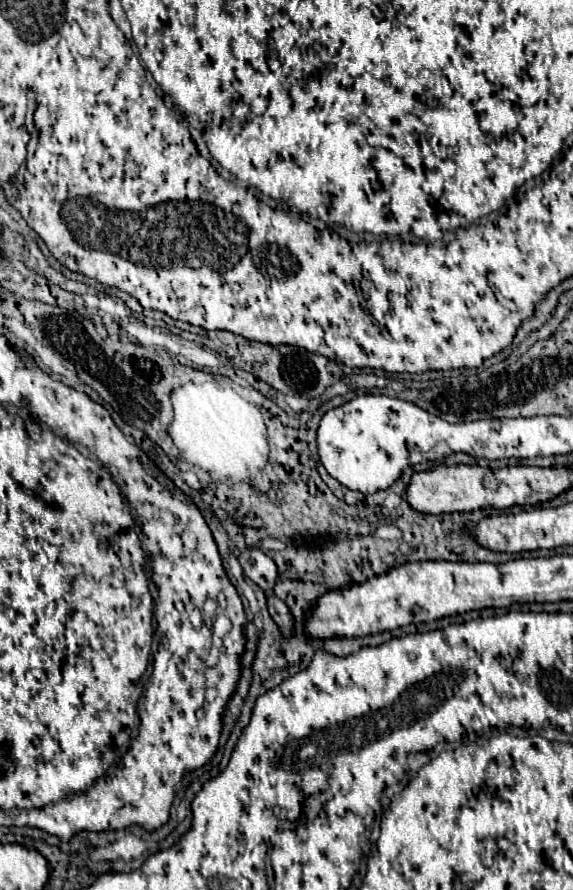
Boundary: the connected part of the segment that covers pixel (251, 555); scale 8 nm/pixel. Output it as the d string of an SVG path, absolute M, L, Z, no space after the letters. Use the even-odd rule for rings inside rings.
M245 550L239 556L239 562L245 564L245 574L255 584L259 584L265 590L265 594L271 594L273 592L273 582L275 582L277 570L273 566L273 560L265 552L261 552L261 550ZM261 578L267 578L267 582L263 582Z

